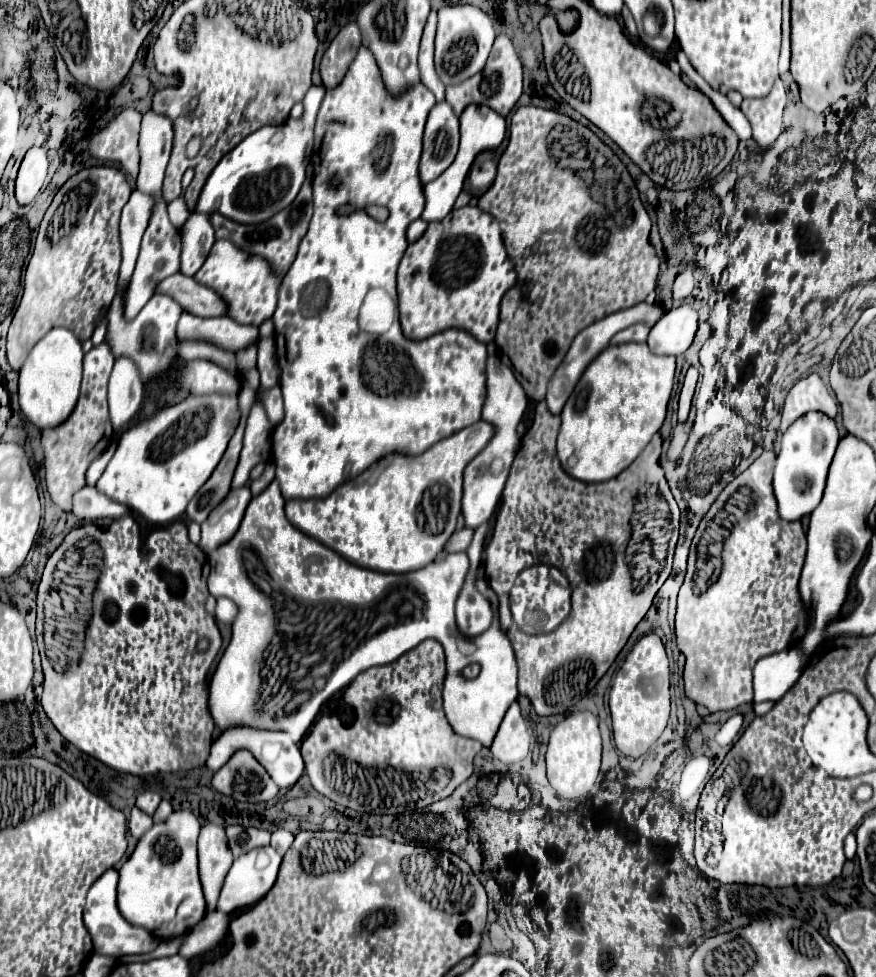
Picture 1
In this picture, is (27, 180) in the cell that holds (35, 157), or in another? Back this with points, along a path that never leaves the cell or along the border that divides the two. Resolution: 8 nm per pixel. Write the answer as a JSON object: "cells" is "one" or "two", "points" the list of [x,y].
{"cells":"one","points":[[32,169]]}

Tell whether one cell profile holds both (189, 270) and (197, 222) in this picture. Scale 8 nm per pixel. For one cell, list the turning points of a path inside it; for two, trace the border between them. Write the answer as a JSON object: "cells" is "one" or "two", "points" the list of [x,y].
{"cells":"one","points":[[187,268]]}

